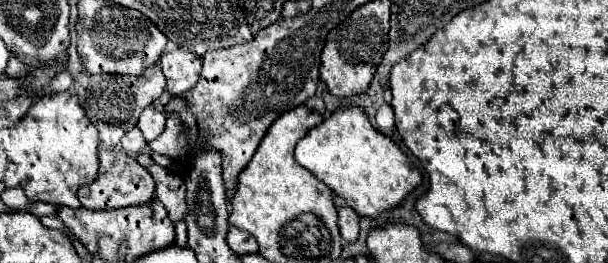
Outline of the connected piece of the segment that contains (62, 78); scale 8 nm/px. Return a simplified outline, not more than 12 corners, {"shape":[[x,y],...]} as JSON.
{"shape":[[60,71],[50,83],[52,91],[66,91],[72,81],[70,71]]}

